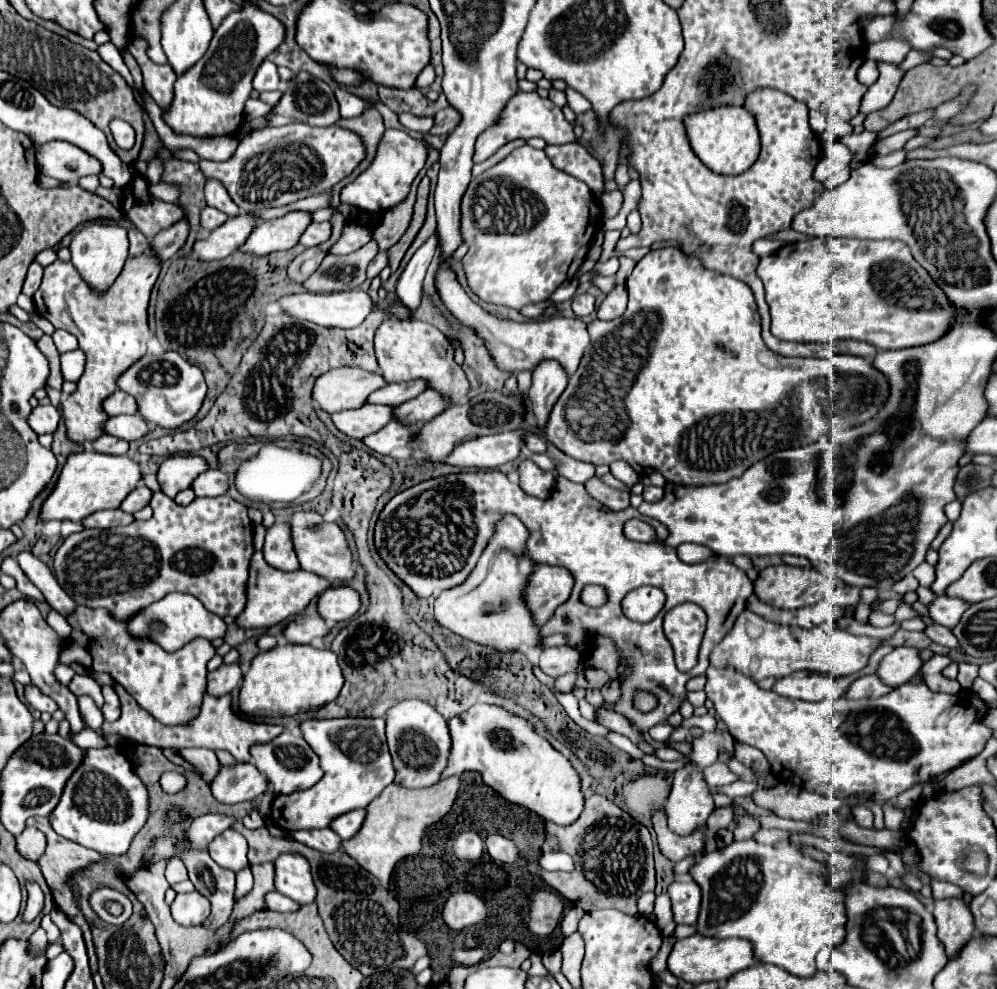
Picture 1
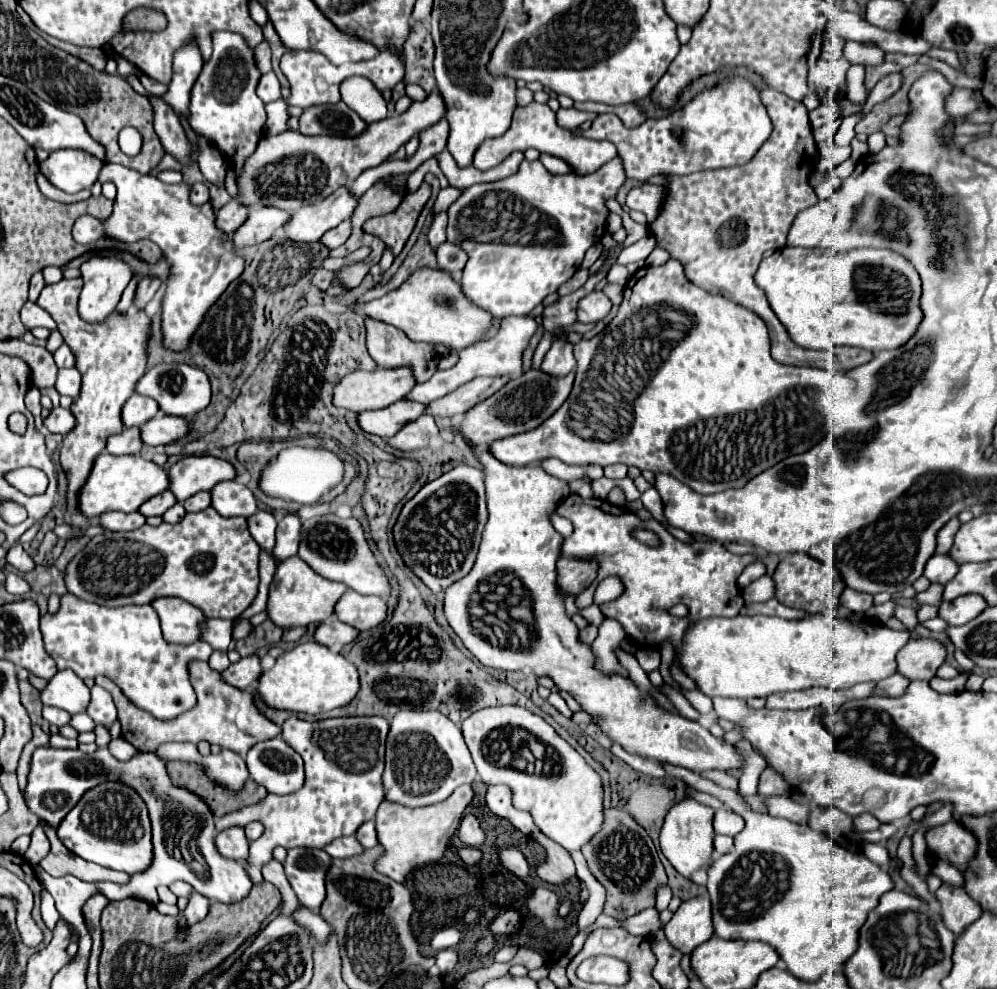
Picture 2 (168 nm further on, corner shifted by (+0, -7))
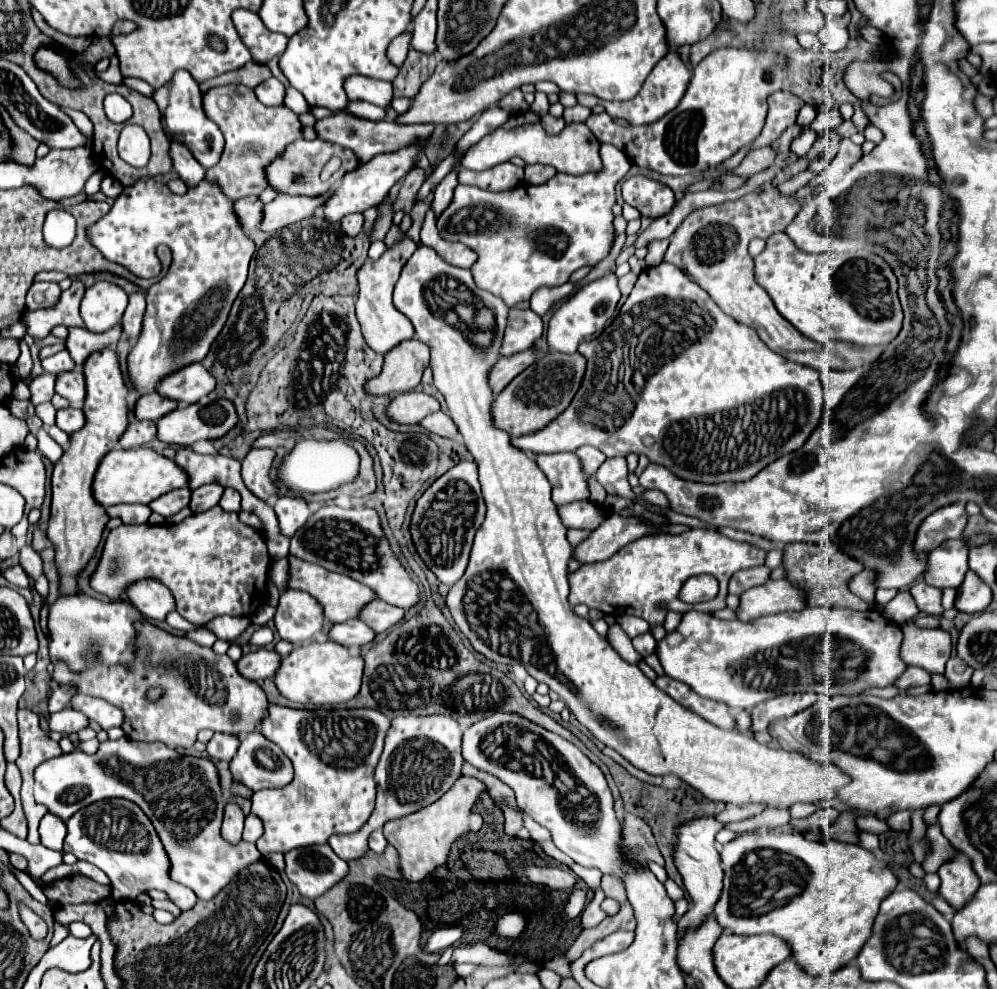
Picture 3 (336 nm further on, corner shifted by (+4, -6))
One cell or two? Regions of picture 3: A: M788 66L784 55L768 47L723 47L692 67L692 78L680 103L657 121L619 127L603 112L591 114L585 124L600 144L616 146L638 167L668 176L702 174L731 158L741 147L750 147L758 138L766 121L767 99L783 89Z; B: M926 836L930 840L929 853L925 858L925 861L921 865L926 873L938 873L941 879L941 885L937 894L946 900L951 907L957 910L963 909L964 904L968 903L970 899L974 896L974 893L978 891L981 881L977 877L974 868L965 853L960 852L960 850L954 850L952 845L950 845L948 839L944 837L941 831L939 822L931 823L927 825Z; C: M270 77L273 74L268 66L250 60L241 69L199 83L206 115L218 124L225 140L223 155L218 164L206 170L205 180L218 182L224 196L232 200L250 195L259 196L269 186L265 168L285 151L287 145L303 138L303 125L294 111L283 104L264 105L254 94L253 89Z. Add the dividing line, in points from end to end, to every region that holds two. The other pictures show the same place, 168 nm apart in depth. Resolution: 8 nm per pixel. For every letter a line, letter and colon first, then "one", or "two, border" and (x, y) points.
A: one
B: two, border (957, 850), (937, 869), (937, 872)
C: two, border (252, 89), (243, 84), (228, 83), (211, 87), (203, 94)

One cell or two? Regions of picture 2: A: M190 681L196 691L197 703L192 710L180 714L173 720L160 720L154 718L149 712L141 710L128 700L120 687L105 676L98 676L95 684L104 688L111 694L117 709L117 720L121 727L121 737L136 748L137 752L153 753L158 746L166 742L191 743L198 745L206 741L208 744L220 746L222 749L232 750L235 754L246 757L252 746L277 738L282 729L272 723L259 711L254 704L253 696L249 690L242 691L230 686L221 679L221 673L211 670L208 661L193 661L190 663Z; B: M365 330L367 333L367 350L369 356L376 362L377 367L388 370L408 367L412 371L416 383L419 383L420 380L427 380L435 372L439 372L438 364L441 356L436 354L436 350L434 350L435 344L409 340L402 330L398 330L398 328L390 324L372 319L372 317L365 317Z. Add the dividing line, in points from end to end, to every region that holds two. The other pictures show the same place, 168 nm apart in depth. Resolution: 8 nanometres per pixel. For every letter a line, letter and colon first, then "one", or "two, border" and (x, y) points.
A: one
B: one

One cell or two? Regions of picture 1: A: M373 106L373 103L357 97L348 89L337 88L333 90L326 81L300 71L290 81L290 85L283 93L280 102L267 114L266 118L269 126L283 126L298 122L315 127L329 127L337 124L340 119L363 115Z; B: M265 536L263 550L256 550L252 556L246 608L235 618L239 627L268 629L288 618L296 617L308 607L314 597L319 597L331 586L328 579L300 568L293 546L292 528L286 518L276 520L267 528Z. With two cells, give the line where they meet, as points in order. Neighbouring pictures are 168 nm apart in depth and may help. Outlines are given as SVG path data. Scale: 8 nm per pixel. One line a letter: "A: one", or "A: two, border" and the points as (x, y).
A: two, border (335, 90), (335, 98), (342, 118)
B: two, border (261, 551), (263, 558), (274, 567), (282, 570), (301, 568)

